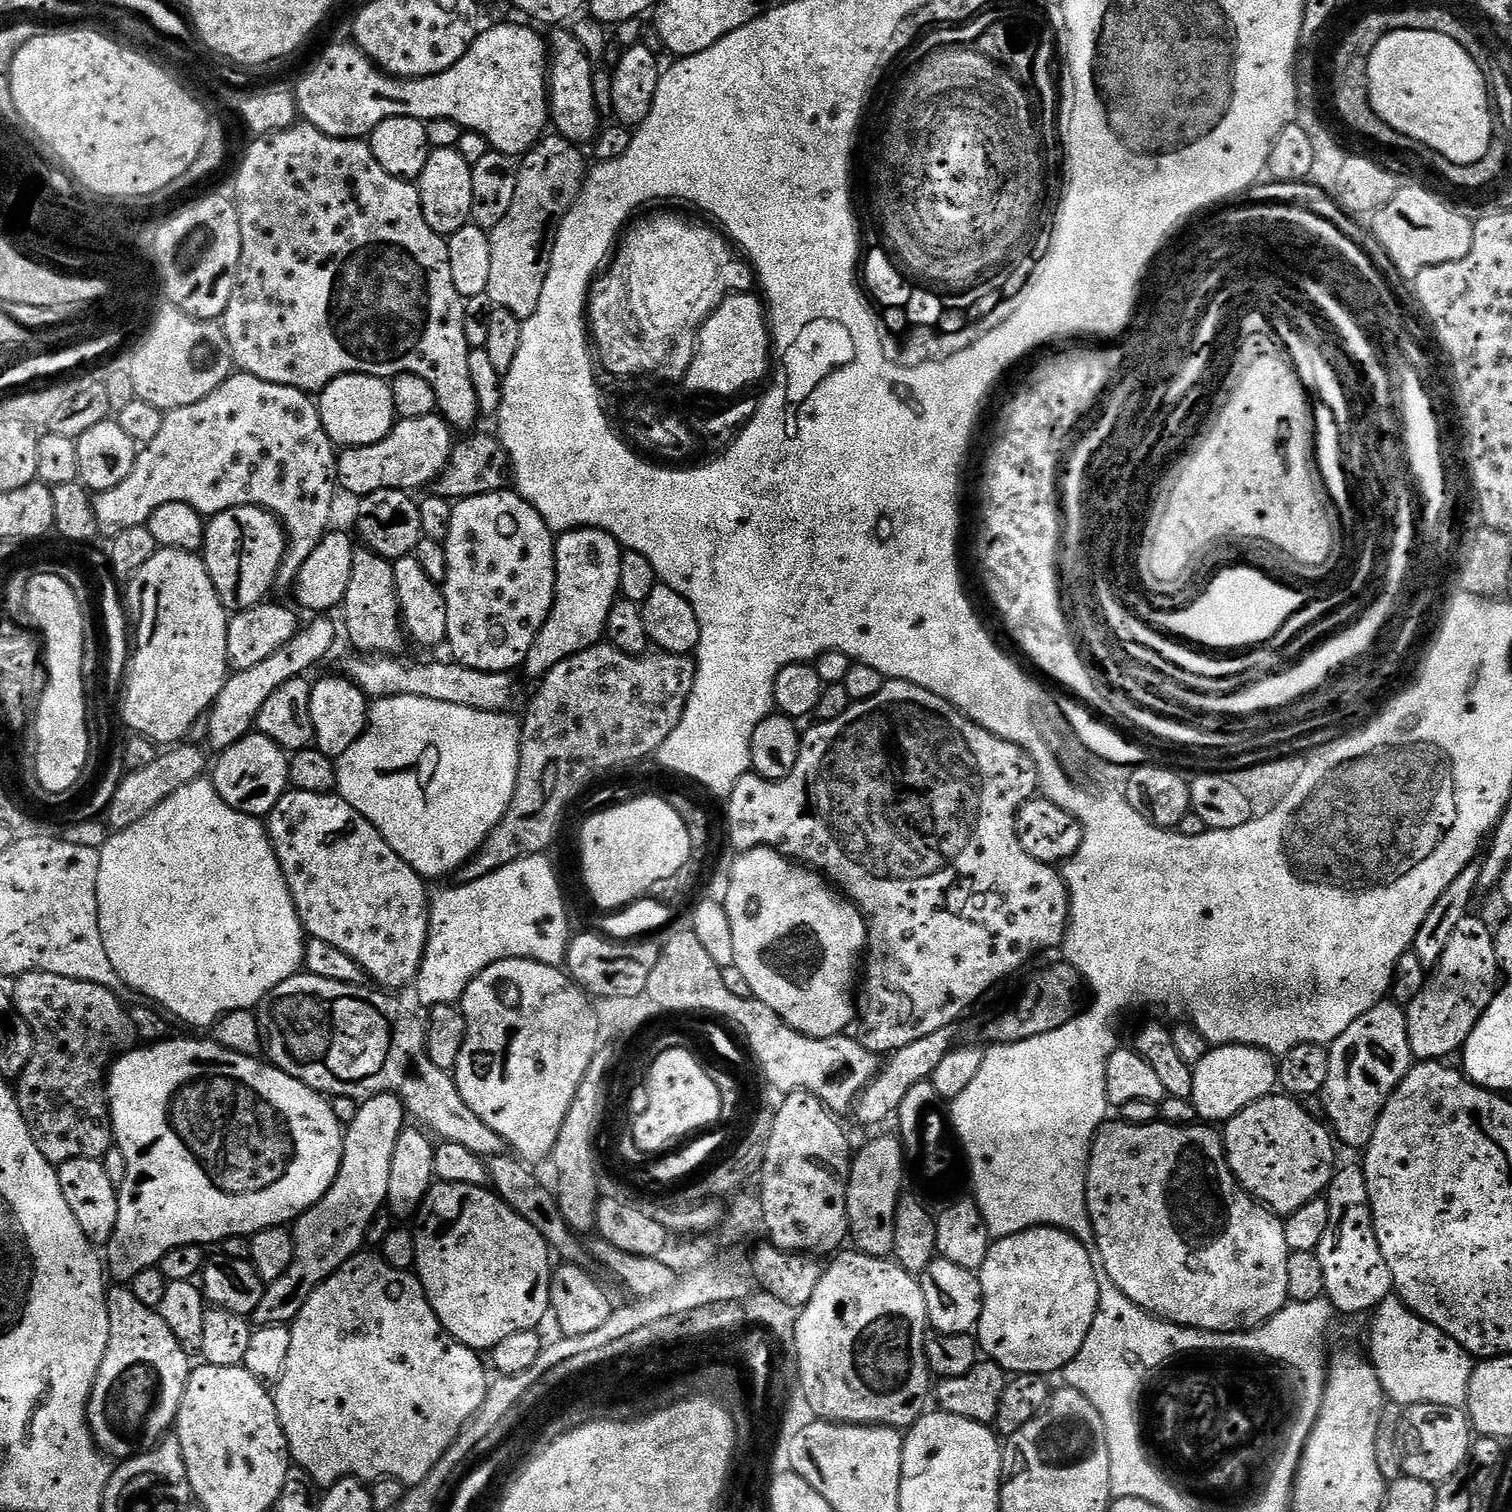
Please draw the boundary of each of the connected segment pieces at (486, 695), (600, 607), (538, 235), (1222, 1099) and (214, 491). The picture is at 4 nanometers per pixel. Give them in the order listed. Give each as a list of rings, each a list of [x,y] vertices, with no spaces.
[[[352,654],[342,672],[373,701],[385,700],[388,696],[413,696],[483,712],[507,713],[511,709],[508,707],[516,692],[512,689],[512,676],[507,672],[479,672],[457,662],[443,664],[440,660],[432,660],[429,664],[407,664],[406,661],[404,658],[379,654]]]
[[[574,528],[570,532],[559,533],[555,537],[556,542],[556,597],[552,603],[552,609],[545,620],[544,625],[538,630],[538,634],[533,639],[533,645],[530,646],[529,654],[525,658],[522,665],[522,672],[528,676],[536,676],[542,678],[551,668],[558,666],[558,662],[562,662],[566,658],[570,658],[574,654],[578,654],[582,650],[592,648],[605,639],[608,631],[608,619],[610,618],[610,610],[616,605],[616,601],[620,596],[620,575],[622,574],[622,549],[620,543],[611,536],[609,532],[602,531],[601,528]]]
[[[559,134],[545,135],[540,143],[525,152],[516,173],[518,186],[514,190],[514,202],[510,202],[506,218],[502,218],[502,222],[498,222],[498,226],[490,230],[490,286],[486,294],[495,307],[510,310],[510,314],[517,316],[522,322],[529,320],[534,310],[538,310],[542,286],[546,286],[546,274],[550,270],[554,233],[560,227],[564,215],[576,205],[580,191],[584,189],[586,167],[584,168],[584,156],[580,152],[583,151],[577,145]]]
[[[1222,1044],[1219,1046],[1209,1047],[1207,1054],[1199,1060],[1198,1063],[1192,1068],[1192,1105],[1196,1107],[1197,1117],[1204,1122],[1216,1122],[1212,1120],[1220,1120],[1219,1122],[1227,1122],[1233,1120],[1238,1113],[1242,1110],[1246,1110],[1246,1106],[1250,1106],[1254,1102],[1258,1102],[1262,1098],[1273,1095],[1277,1091],[1278,1081],[1276,1079],[1276,1066],[1278,1060],[1277,1057],[1272,1056],[1268,1052],[1263,1052],[1261,1048],[1251,1048],[1245,1044]]]
[[[237,371],[229,376],[222,386],[218,386],[218,390],[214,390],[214,394],[202,398],[202,402],[194,402],[194,406],[182,406],[181,408],[171,409],[165,415],[162,422],[162,431],[156,435],[154,442],[143,445],[137,451],[136,461],[130,470],[130,474],[126,478],[122,478],[122,482],[118,482],[118,486],[114,486],[105,492],[95,493],[92,496],[96,530],[101,537],[111,538],[122,534],[122,530],[131,530],[134,526],[145,526],[148,519],[154,514],[154,510],[158,510],[158,506],[166,506],[166,502],[182,502],[186,506],[198,510],[200,515],[205,518],[214,517],[219,512],[225,512],[231,508],[241,508],[242,506],[253,504],[255,508],[265,508],[267,512],[272,512],[277,520],[283,522],[286,533],[286,551],[284,561],[281,562],[280,569],[276,575],[275,587],[277,589],[291,589],[296,583],[298,570],[302,570],[302,562],[306,562],[306,558],[310,558],[310,554],[314,554],[314,546],[318,546],[318,542],[322,539],[324,533],[329,531],[331,524],[328,523],[332,520],[332,503],[336,500],[336,492],[338,493],[337,459],[337,445],[333,444],[332,439],[326,434],[326,430],[322,426],[322,418],[320,417],[317,401],[309,393],[298,390],[294,386],[282,386],[274,382],[266,382],[262,378],[254,378],[250,374]]]

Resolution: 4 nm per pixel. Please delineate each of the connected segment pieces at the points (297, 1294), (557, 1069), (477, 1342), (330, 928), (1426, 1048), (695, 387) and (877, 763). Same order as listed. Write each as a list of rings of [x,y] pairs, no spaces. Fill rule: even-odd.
[[[394,1092],[371,1096],[370,1099],[359,1105],[356,1117],[346,1125],[342,1162],[330,1190],[313,1208],[308,1209],[295,1221],[296,1253],[290,1270],[286,1270],[286,1274],[282,1274],[282,1278],[278,1278],[265,1287],[262,1302],[258,1302],[258,1310],[252,1312],[250,1320],[256,1328],[265,1328],[271,1324],[291,1325],[292,1321],[296,1319],[296,1315],[302,1310],[302,1306],[306,1306],[306,1298],[310,1298],[313,1290],[323,1280],[329,1280],[346,1261],[357,1255],[363,1249],[360,1247],[365,1247],[368,1228],[375,1219],[376,1212],[385,1207],[390,1186],[390,1158],[394,1158],[394,1145],[398,1142],[400,1133],[404,1131],[405,1127],[404,1103],[397,1098]]]
[[[522,958],[494,962],[494,966],[482,970],[482,974],[478,978],[474,978],[474,982],[470,982],[470,986],[464,992],[462,1011],[468,1023],[468,1033],[464,1039],[462,1054],[458,1054],[458,1062],[454,1069],[456,1085],[466,1106],[470,1106],[470,1110],[474,1110],[474,1114],[478,1114],[478,1118],[482,1118],[482,1122],[486,1122],[486,1126],[490,1126],[490,1130],[494,1130],[494,1134],[498,1134],[504,1139],[505,1145],[525,1162],[547,1161],[551,1157],[558,1140],[559,1130],[562,1128],[562,1122],[565,1121],[567,1111],[574,1102],[575,1092],[578,1090],[597,1049],[601,1047],[598,1038],[599,1022],[596,1021],[596,1010],[591,1003],[589,1005],[588,1003],[590,1003],[589,997],[573,984],[567,971],[561,970],[555,964],[543,964]]]
[[[433,1183],[418,1213],[420,1229],[415,1229],[415,1271],[426,1298],[440,1324],[458,1342],[484,1354],[510,1334],[531,1332],[550,1312],[550,1286],[553,1265],[548,1264],[548,1243],[495,1191],[476,1185]]]
[[[299,790],[285,791],[280,797],[279,802],[274,805],[272,811],[266,817],[266,827],[268,830],[268,840],[272,843],[274,854],[280,863],[282,874],[288,883],[288,889],[292,895],[292,901],[296,907],[296,912],[300,916],[300,922],[304,926],[305,933],[313,940],[321,940],[322,942],[330,942],[330,946],[338,946],[338,950],[342,950],[342,954],[350,954],[350,958],[354,958],[354,962],[358,962],[358,966],[362,966],[365,973],[369,977],[372,976],[377,980],[375,983],[381,989],[393,990],[392,988],[404,988],[413,983],[416,975],[420,973],[420,963],[424,957],[424,947],[428,941],[428,914],[430,911],[430,895],[428,896],[428,888],[425,877],[419,876],[410,865],[408,865],[402,857],[386,842],[386,838],[382,838],[382,834],[378,829],[368,821],[364,815],[358,810],[354,810],[354,806],[350,806],[350,802],[346,802],[338,794],[332,792],[323,792],[322,794],[314,794],[313,792],[302,792]]]
[[[1469,914],[1450,935],[1449,944],[1425,979],[1424,988],[1406,1006],[1413,1057],[1420,1062],[1440,1062],[1451,1052],[1459,1053],[1497,991],[1498,961],[1493,929],[1488,929],[1487,922],[1475,914]]]
[[[730,294],[725,297],[725,300],[717,305],[715,311],[711,313],[705,320],[703,326],[700,328],[699,332],[697,333],[697,344],[696,344],[696,352],[695,356],[692,359],[691,366],[687,368],[687,373],[684,375],[682,384],[683,387],[686,386],[689,393],[702,393],[704,395],[712,395],[712,396],[736,396],[740,393],[743,393],[748,387],[748,389],[755,385],[757,381],[761,379],[767,372],[770,366],[770,330],[766,321],[766,312],[761,302],[761,299],[757,296],[754,297],[750,294]]]
[[[885,679],[882,690],[878,690],[878,694],[874,694],[874,698],[849,703],[846,714],[838,714],[838,718],[822,720],[813,723],[813,725],[809,732],[805,731],[803,733],[798,760],[795,762],[794,770],[790,772],[786,779],[768,781],[756,773],[749,772],[735,783],[734,790],[731,791],[730,796],[726,800],[726,804],[728,804],[726,810],[728,836],[731,844],[736,848],[735,851],[741,852],[754,848],[771,847],[793,861],[811,866],[815,871],[820,872],[822,876],[826,877],[847,899],[851,900],[859,908],[864,916],[864,924],[868,928],[868,943],[866,945],[866,959],[862,964],[862,980],[864,976],[864,985],[861,988],[859,985],[858,995],[855,997],[858,1009],[858,1028],[860,1024],[858,1039],[864,1045],[864,1048],[871,1052],[877,1054],[897,1052],[902,1046],[910,1046],[910,1042],[918,1042],[918,1038],[926,1038],[926,1034],[934,1034],[934,1030],[942,1030],[943,1028],[955,1025],[957,1023],[955,1020],[967,1010],[968,1003],[971,1000],[976,1000],[983,992],[990,991],[999,980],[1004,980],[1007,976],[1014,975],[1031,956],[1036,956],[1039,952],[1048,952],[1051,948],[1059,949],[1063,945],[1064,931],[1068,928],[1068,888],[1064,885],[1064,877],[1053,865],[1039,864],[1034,858],[1030,858],[1030,854],[1026,854],[1026,850],[1022,850],[1022,846],[1018,842],[1018,834],[1016,833],[1016,811],[1026,801],[1033,799],[1038,792],[1036,761],[1028,753],[1020,749],[1017,744],[1011,744],[1005,740],[998,739],[997,736],[991,736],[982,726],[975,724],[969,716],[964,715],[963,712],[960,712],[952,704],[947,704],[942,698],[938,698],[938,694],[930,694],[930,690],[922,690],[922,686],[914,686],[905,680]]]

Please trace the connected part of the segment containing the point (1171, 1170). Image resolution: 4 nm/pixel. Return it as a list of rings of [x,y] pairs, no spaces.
[[[1123,1122],[1105,1123],[1092,1139],[1092,1151],[1088,1154],[1088,1184],[1086,1202],[1088,1217],[1094,1226],[1096,1235],[1095,1255],[1103,1275],[1110,1278],[1112,1287],[1118,1289],[1129,1302],[1136,1304],[1152,1316],[1160,1320],[1182,1327],[1197,1328],[1200,1332],[1251,1332],[1259,1328],[1274,1314],[1283,1310],[1289,1303],[1286,1290],[1286,1262],[1289,1250],[1286,1246],[1284,1220],[1271,1208],[1248,1195],[1236,1181],[1236,1175],[1230,1170],[1228,1158],[1224,1154],[1224,1142],[1215,1127],[1203,1123],[1166,1124],[1126,1124]]]

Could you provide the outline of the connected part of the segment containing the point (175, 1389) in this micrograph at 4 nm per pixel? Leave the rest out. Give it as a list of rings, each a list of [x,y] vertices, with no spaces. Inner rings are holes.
[[[112,1287],[107,1289],[110,1342],[106,1346],[102,1366],[98,1370],[88,1399],[88,1429],[92,1431],[92,1438],[101,1452],[109,1457],[131,1458],[139,1456],[142,1452],[151,1452],[173,1431],[176,1415],[188,1385],[190,1353],[181,1346],[178,1338],[174,1338],[170,1326],[162,1322],[157,1309],[142,1306],[142,1302],[134,1298],[131,1287]]]

